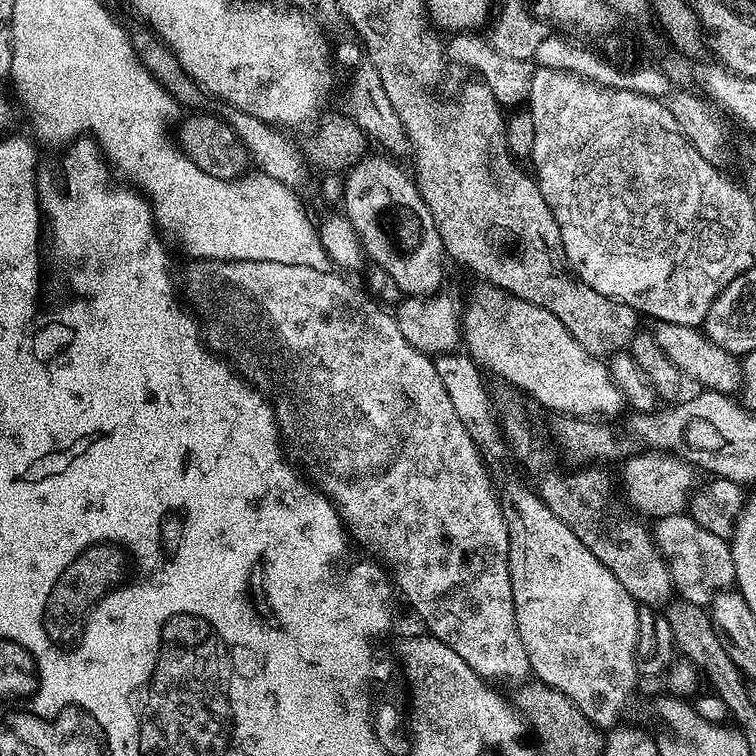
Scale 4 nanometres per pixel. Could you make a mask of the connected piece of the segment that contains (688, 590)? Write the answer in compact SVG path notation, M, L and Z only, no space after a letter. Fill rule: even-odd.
M688 513L661 517L655 523L653 536L657 548L669 562L673 589L686 602L701 606L711 605L716 596L729 591L735 585L736 575L729 541L703 530Z

